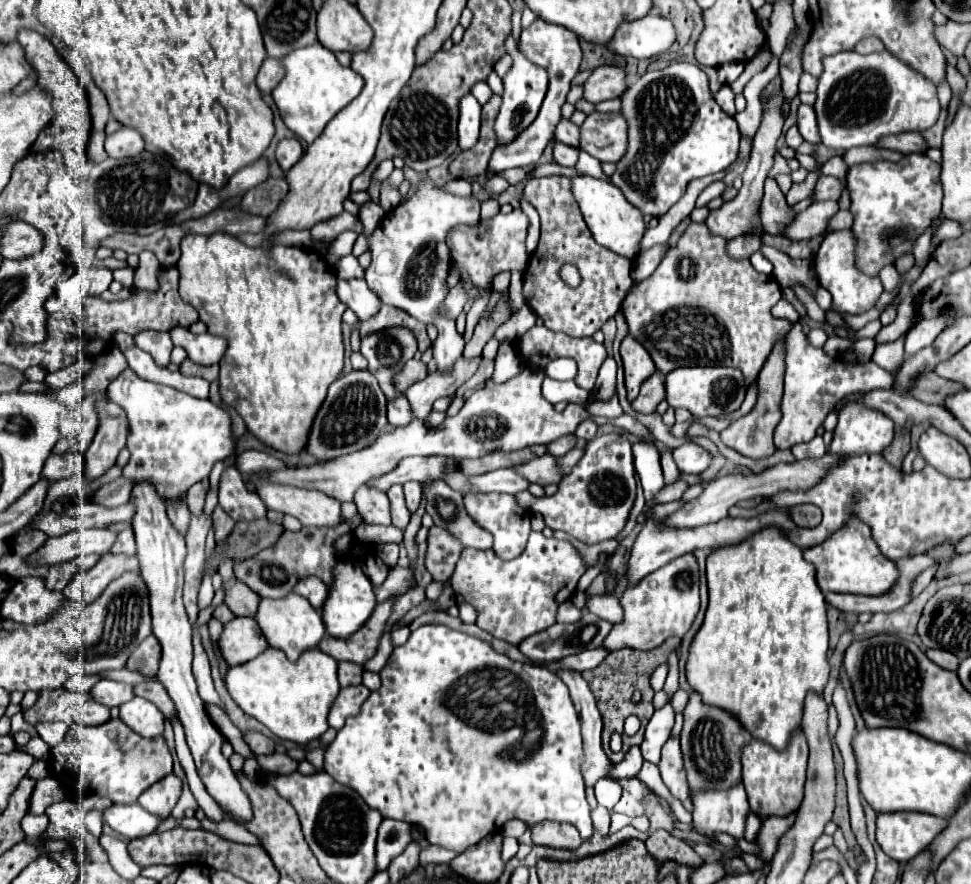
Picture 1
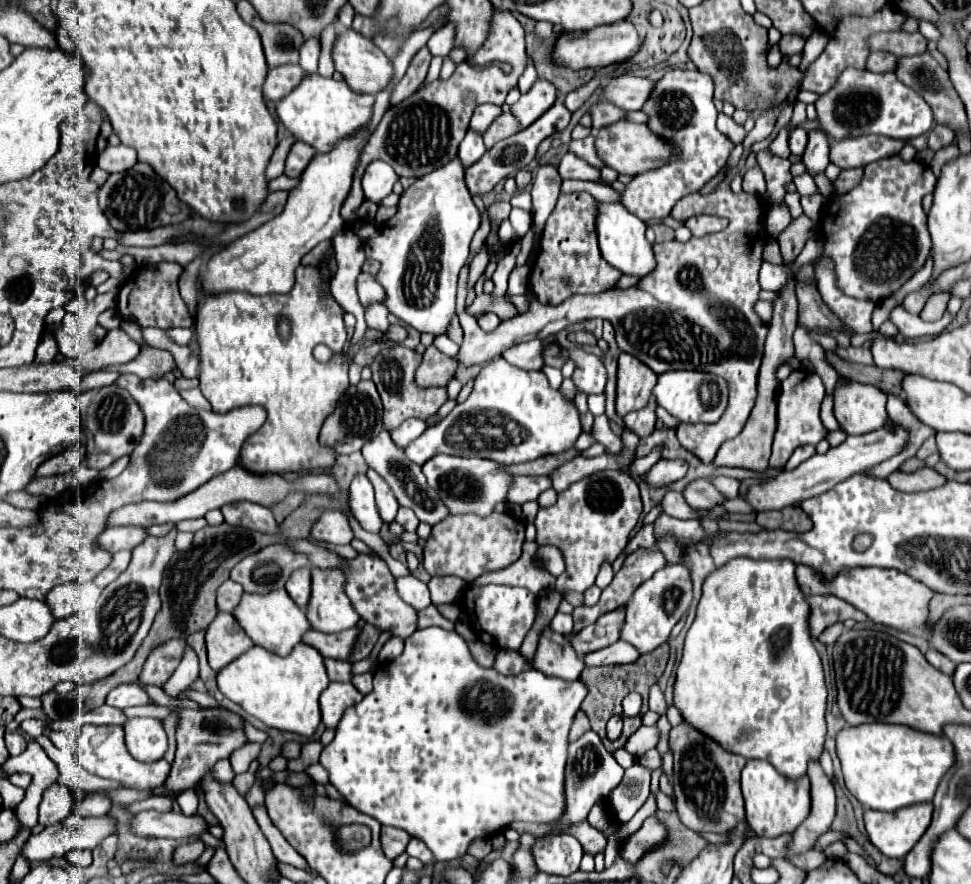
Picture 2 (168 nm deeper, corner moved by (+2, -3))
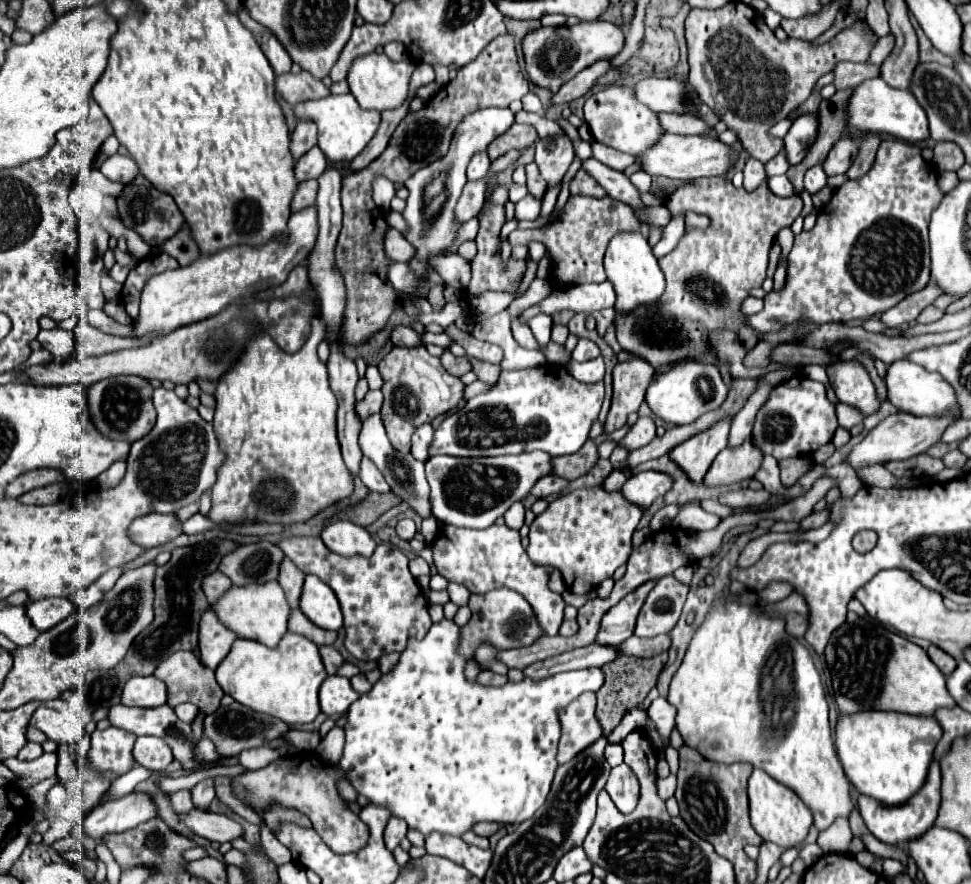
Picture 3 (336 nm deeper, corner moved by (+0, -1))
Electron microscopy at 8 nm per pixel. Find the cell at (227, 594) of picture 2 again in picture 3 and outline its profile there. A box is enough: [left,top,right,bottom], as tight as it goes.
[204,571,232,605]

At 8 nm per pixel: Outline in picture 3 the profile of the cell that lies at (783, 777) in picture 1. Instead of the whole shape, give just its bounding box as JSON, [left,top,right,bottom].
[748,769,812,847]

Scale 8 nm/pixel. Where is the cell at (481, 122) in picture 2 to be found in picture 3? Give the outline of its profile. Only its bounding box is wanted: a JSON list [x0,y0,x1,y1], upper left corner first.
[402,107,514,281]

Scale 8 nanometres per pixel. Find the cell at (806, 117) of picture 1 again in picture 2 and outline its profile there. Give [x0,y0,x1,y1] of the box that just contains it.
[802,131,828,177]

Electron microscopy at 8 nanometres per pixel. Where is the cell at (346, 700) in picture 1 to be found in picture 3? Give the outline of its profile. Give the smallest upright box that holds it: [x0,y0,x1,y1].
[320,675,360,717]

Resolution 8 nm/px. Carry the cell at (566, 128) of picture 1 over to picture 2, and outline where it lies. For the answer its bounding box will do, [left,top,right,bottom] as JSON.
[568,135,604,169]

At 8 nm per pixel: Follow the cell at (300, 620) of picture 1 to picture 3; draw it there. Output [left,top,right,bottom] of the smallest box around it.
[214,581,290,647]

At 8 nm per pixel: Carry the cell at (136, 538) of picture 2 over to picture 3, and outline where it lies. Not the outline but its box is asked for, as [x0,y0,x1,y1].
[128,513,182,547]

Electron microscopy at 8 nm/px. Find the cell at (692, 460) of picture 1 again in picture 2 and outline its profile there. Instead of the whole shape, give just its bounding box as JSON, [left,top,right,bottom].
[644,459,688,487]

